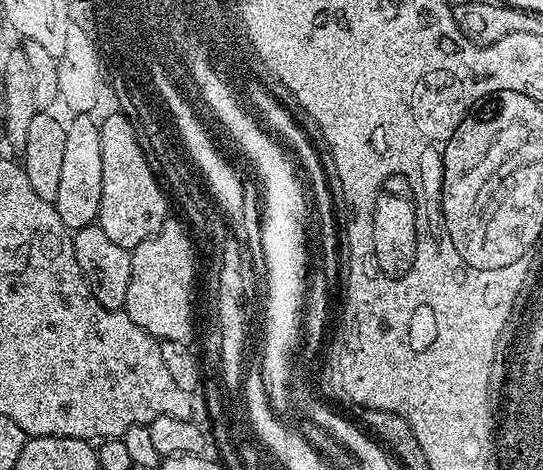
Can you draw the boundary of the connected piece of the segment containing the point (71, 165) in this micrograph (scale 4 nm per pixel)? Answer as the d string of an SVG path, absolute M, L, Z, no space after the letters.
M74 114L66 124L64 134L64 159L60 173L60 190L52 201L55 210L60 214L60 222L71 230L77 230L95 223L100 210L100 194L104 170L100 159L99 121L93 120L90 114Z

